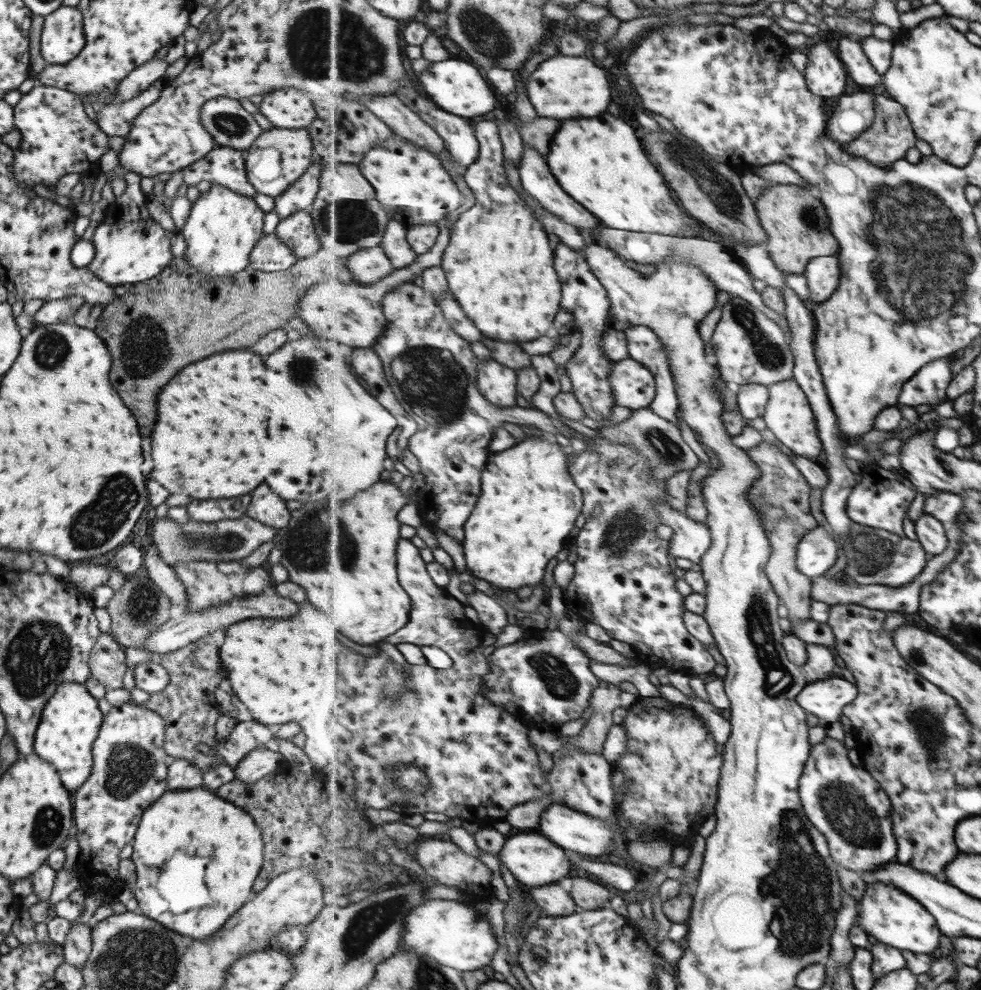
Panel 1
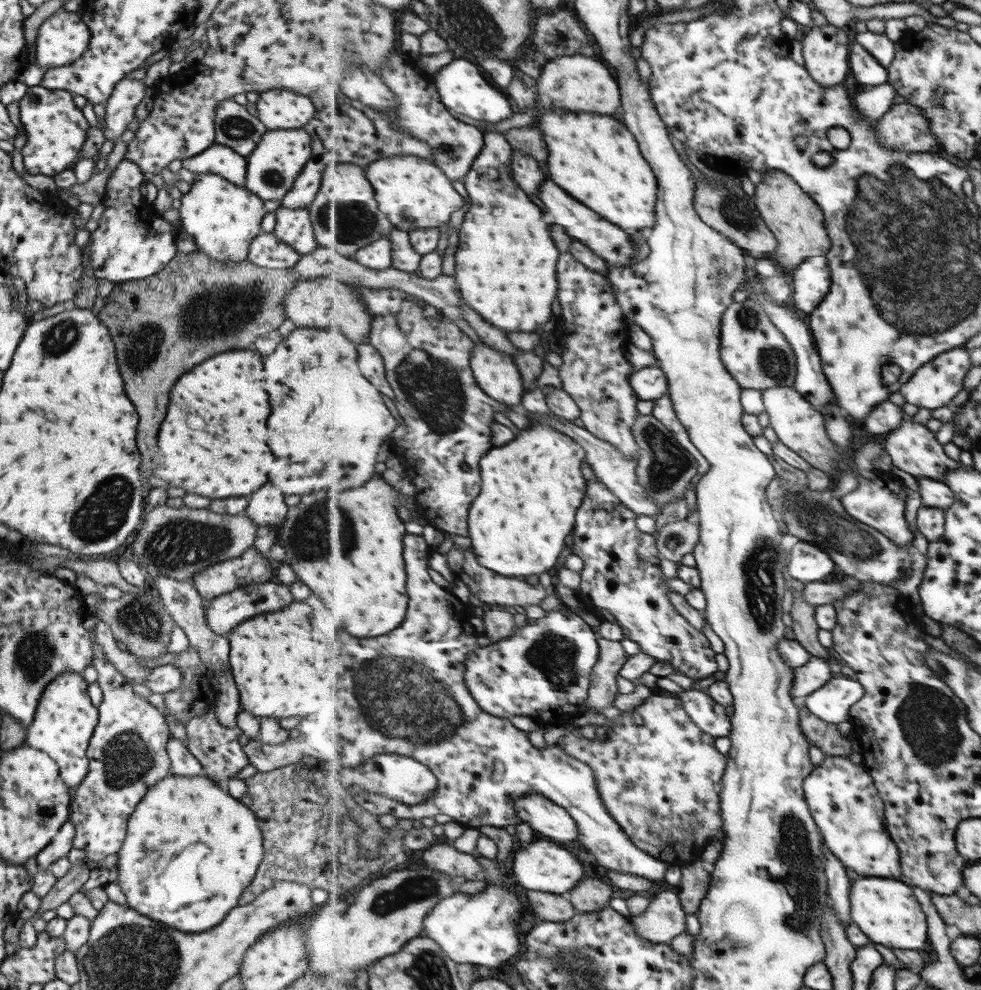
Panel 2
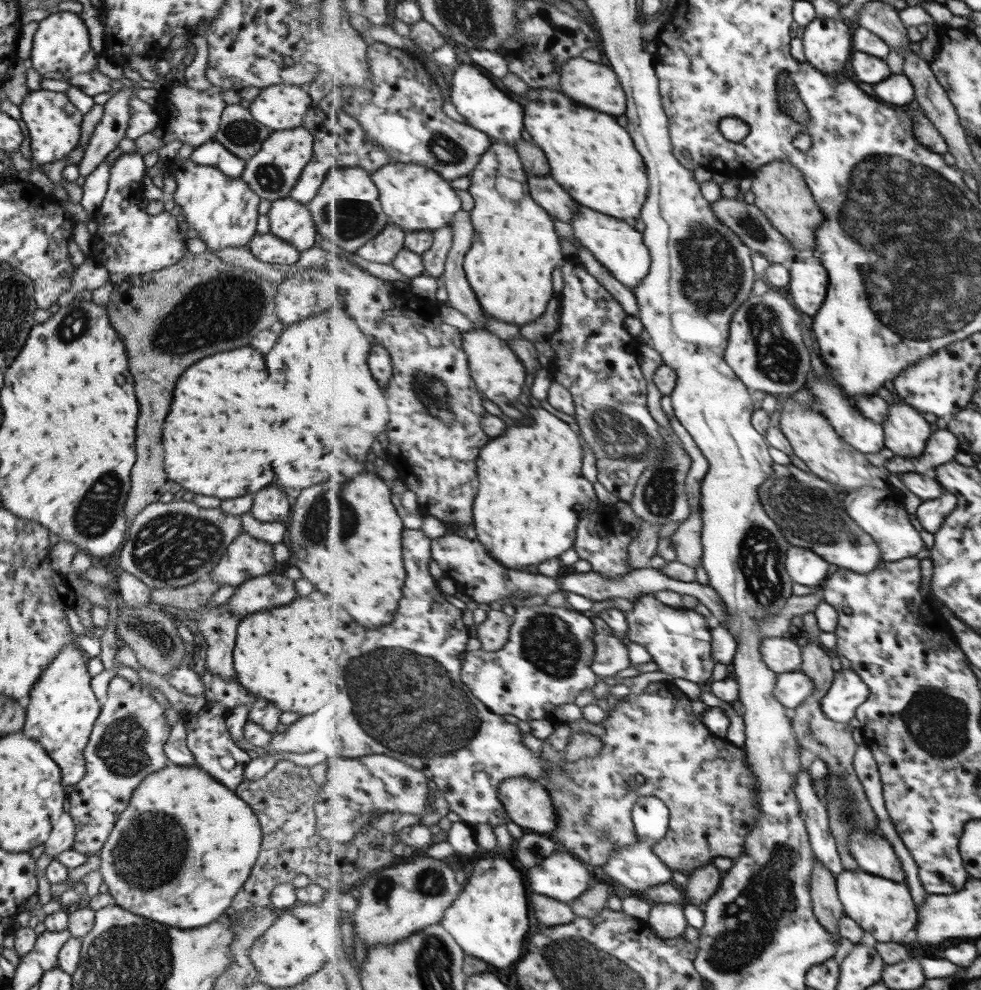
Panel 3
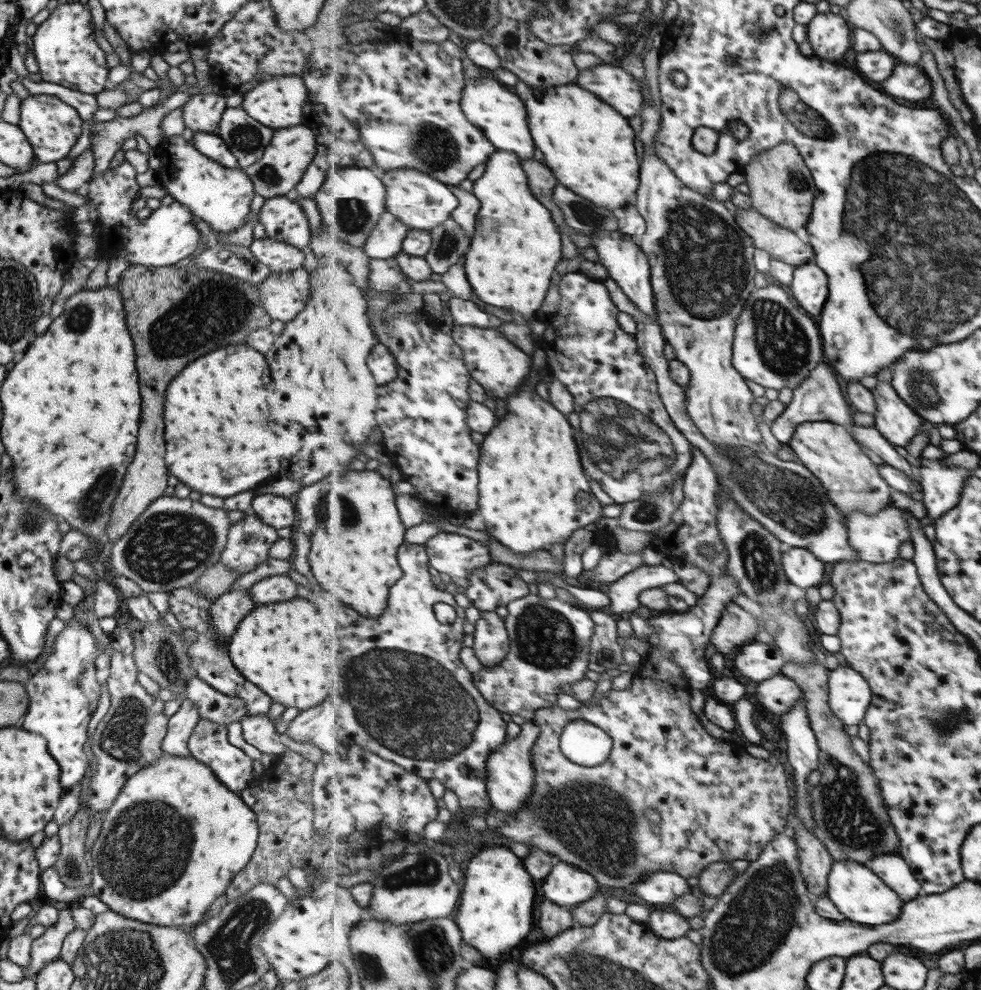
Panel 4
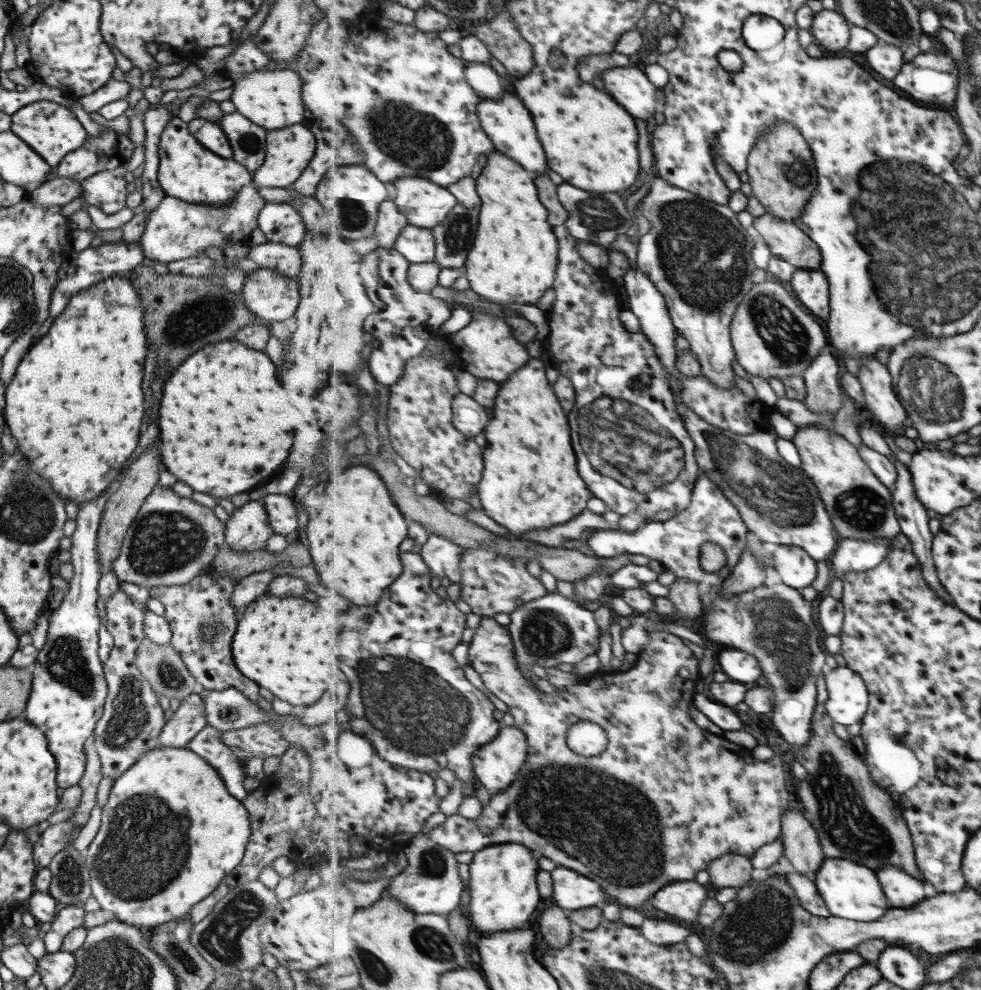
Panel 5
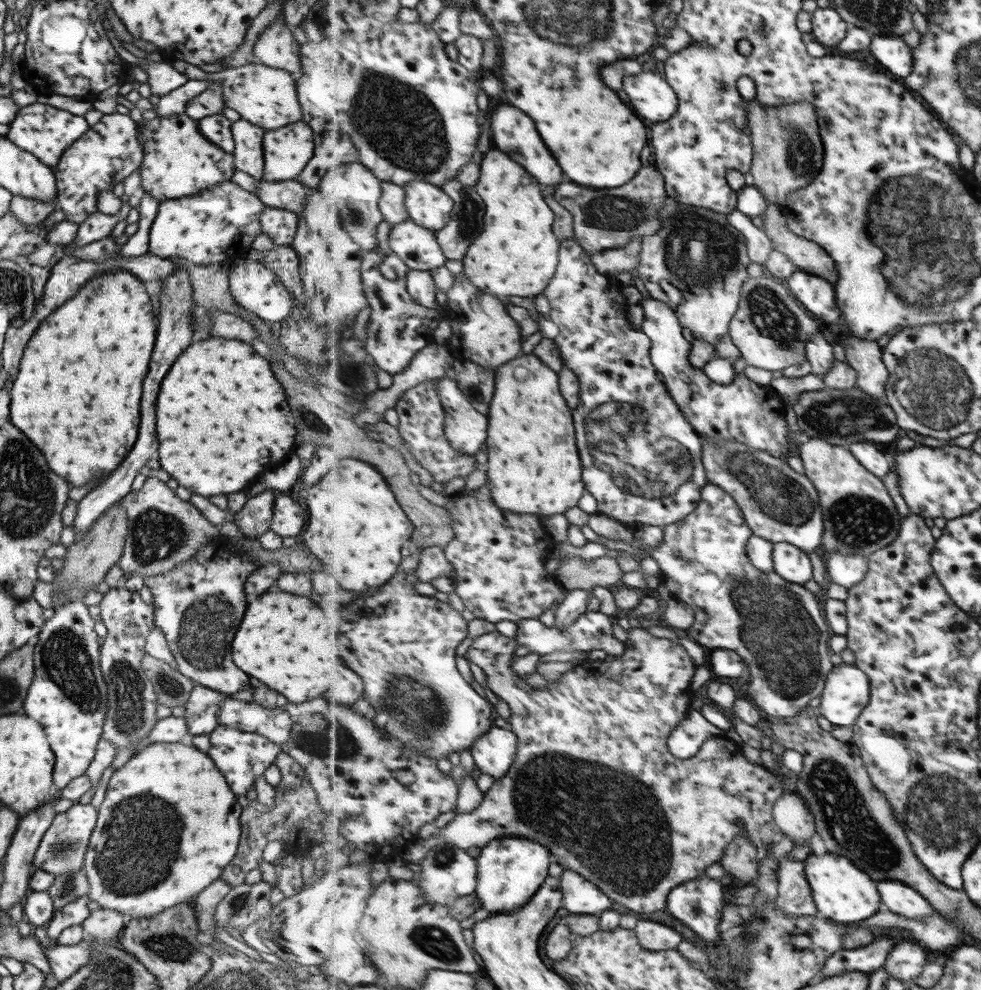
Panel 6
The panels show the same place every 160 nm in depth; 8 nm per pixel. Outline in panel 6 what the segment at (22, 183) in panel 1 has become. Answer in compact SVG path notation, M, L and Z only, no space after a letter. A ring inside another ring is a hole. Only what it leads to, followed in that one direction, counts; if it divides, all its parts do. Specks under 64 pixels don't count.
M38 102L19 108L7 126L5 137L9 142L12 142L17 149L29 152L41 164L51 168L57 165L63 151L67 150L71 143L88 129L82 116Z

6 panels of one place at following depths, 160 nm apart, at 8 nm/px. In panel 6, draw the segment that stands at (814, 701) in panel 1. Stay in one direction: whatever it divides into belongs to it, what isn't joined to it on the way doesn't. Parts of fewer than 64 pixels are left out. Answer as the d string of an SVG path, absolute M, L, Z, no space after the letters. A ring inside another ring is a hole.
M841 663L828 676L824 694L820 697L820 712L823 717L837 726L854 726L864 708L871 702L872 685L868 674L851 664Z

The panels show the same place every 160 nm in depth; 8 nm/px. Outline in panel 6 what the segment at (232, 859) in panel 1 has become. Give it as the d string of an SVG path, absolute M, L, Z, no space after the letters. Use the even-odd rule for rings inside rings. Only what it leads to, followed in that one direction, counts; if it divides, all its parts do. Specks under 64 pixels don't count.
M187 741L144 743L139 746L139 750L133 753L121 768L112 772L105 788L103 801L96 809L97 818L88 840L81 868L86 874L86 881L88 882L88 901L95 901L101 908L115 909L125 919L151 918L154 914L173 908L177 904L190 903L205 886L209 886L213 880L220 878L222 868L235 854L240 837L238 818L242 811L241 805L235 801L235 797L236 795L227 786L223 775L215 768L208 756Z

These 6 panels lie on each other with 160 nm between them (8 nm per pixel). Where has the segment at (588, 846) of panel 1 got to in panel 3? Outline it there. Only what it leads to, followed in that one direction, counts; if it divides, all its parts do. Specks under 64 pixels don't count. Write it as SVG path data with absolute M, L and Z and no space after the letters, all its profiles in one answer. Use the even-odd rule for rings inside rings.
M509 778L500 784L500 799L512 822L533 832L554 832L558 818L551 793L531 778Z

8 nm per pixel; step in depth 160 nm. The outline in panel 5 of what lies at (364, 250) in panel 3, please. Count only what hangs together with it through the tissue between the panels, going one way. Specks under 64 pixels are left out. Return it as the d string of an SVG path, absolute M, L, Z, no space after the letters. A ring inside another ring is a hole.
M389 198L380 204L375 235L378 236L381 247L393 247L401 231L408 225L407 218L400 214L393 198Z

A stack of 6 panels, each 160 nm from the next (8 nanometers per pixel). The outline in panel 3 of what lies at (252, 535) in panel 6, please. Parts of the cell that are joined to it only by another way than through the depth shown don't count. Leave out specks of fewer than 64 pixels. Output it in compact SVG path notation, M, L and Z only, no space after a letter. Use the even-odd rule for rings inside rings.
M239 533L227 546L213 570L207 574L218 586L239 586L246 580L273 570L272 545Z

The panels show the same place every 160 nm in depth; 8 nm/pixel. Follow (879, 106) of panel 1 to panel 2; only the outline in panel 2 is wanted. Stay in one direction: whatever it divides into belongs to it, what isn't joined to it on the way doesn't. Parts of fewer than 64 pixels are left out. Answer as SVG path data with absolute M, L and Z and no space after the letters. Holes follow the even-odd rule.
M895 104L878 122L876 132L883 148L909 152L942 150L930 118L914 104Z

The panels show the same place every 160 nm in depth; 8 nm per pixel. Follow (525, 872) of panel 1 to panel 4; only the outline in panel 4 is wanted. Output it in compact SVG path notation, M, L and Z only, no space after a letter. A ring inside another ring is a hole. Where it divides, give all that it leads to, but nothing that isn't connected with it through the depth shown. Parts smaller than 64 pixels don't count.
M559 862L553 868L553 874L549 874L549 882L545 882L543 886L543 892L549 900L553 900L559 906L571 906L571 908L596 896L597 890L599 884L591 874L567 862Z

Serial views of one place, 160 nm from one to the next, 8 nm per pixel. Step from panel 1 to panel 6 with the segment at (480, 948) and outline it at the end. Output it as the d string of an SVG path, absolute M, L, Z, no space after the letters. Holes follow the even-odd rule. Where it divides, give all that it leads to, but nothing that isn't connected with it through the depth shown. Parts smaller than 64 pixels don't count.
M505 837L486 844L477 857L480 881L476 893L481 899L482 908L495 916L522 909L549 876L551 856L548 846L527 837Z

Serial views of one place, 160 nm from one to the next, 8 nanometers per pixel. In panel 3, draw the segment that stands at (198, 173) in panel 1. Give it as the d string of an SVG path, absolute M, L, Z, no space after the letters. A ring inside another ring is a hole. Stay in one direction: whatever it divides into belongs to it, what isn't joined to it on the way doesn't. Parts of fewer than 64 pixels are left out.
M213 140L205 141L201 146L194 148L190 160L193 164L211 166L229 178L240 178L245 164Z

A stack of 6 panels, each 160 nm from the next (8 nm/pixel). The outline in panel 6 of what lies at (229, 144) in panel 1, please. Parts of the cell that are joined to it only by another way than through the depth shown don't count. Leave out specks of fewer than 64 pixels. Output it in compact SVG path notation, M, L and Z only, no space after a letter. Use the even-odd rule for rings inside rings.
M237 120L231 123L230 131L234 142L234 149L231 152L233 167L260 181L263 175L261 156L263 130L245 120Z

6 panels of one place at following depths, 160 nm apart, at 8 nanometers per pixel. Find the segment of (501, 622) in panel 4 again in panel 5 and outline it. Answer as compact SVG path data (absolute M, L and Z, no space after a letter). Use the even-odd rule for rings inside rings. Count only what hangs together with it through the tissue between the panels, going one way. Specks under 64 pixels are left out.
M484 617L481 627L475 630L472 638L470 655L470 665L482 678L486 688L497 699L500 699L505 706L508 706L510 714L514 717L514 725L520 728L527 735L529 748L528 760L525 761L525 768L517 776L517 780L503 789L500 793L491 795L491 800L484 807L482 815L476 819L468 819L460 814L447 817L446 821L433 828L430 838L437 844L445 846L453 852L479 852L491 845L503 843L521 843L539 850L543 856L565 864L571 870L577 870L579 874L585 874L587 878L593 878L595 882L601 882L605 886L605 892L615 898L614 901L627 906L643 906L647 900L651 901L661 889L677 881L694 881L697 872L707 871L713 861L723 857L724 854L740 854L753 858L755 853L765 845L775 841L781 841L784 835L782 820L785 813L789 810L789 792L787 792L787 776L785 776L785 766L779 760L779 756L773 756L771 760L761 762L751 753L751 749L745 748L729 742L725 737L717 736L704 728L699 728L690 715L691 704L700 691L701 677L699 674L699 660L693 654L693 650L683 642L683 638L673 636L669 632L651 630L649 634L649 644L639 652L639 660L625 672L609 671L582 676L582 680L576 685L555 688L551 694L535 690L535 685L528 678L523 676L523 672L517 666L515 658L514 643L507 627L501 626L493 617ZM589 720L595 724L600 724L601 728L607 731L610 739L609 750L603 751L599 756L587 758L575 752L568 745L569 729L577 722Z

